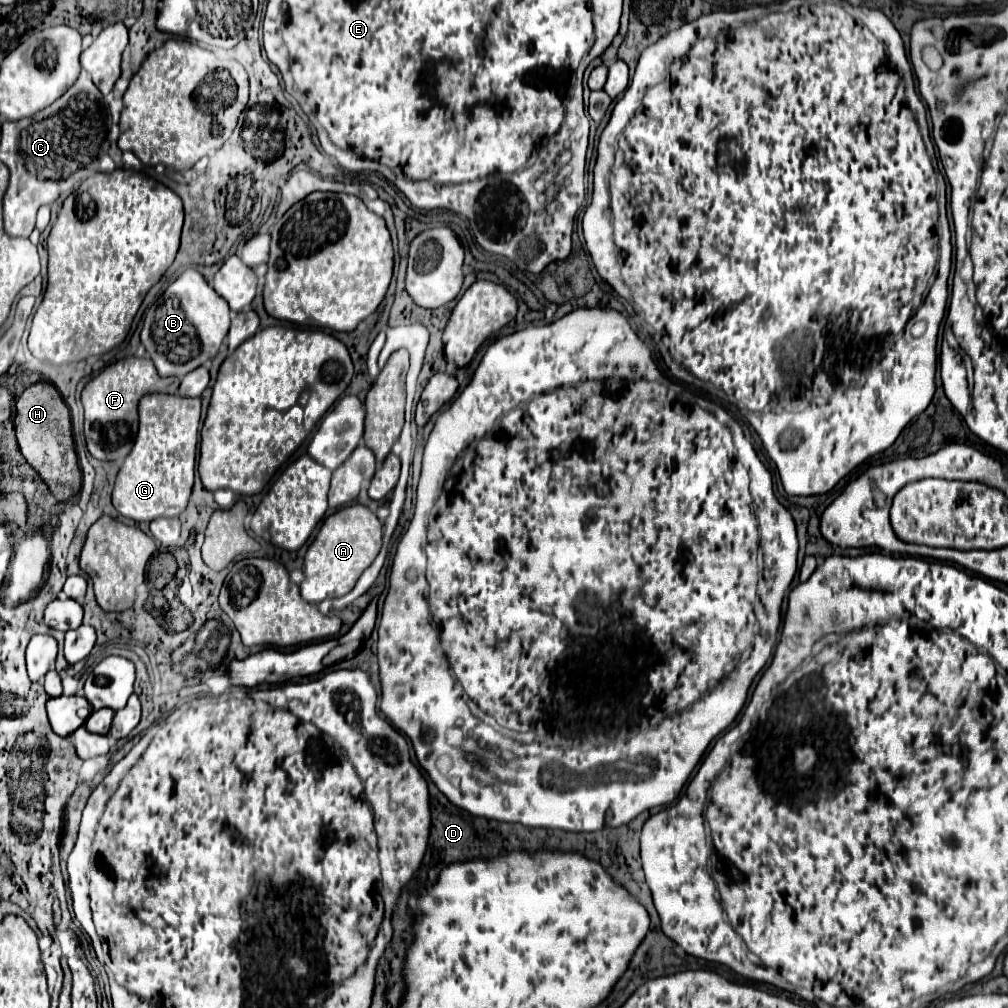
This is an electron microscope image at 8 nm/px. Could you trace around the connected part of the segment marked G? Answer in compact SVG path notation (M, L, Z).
M147 394L138 404L139 427L135 446L125 458L115 486L113 486L113 508L135 522L151 522L159 516L179 516L193 488L193 474L196 474L197 446L201 416L201 398L183 398L177 394Z

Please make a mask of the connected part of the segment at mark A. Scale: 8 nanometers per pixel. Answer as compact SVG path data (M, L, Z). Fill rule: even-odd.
M353 504L327 516L305 554L305 580L299 586L301 596L311 604L319 604L325 598L347 594L347 590L353 590L359 574L377 558L379 546L381 522L369 508Z

